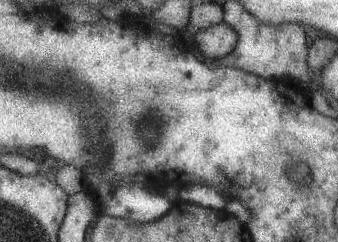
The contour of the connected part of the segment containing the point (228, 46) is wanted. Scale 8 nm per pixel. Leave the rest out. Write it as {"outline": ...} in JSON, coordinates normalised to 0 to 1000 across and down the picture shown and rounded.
{"outline":[[[663,91],[580,136],[577,186],[612,240],[654,244],[704,194],[707,136]]]}

